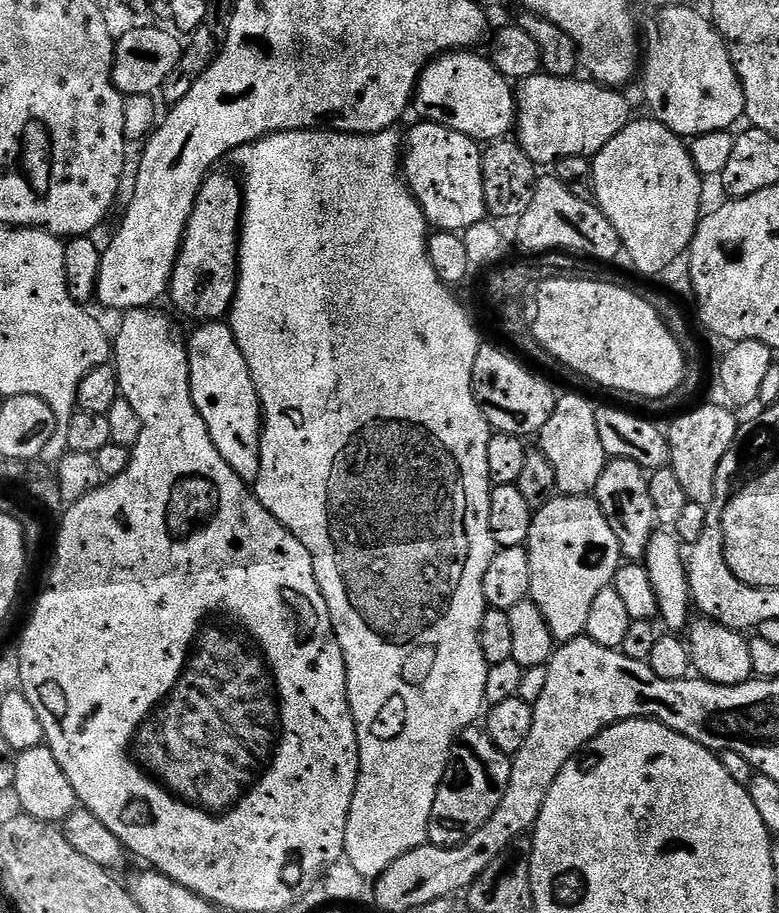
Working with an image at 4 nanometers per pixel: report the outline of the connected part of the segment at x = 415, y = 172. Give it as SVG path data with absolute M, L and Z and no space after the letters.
M417 121L405 135L402 160L405 183L435 229L458 234L487 219L484 154L480 148L468 135L428 121Z

